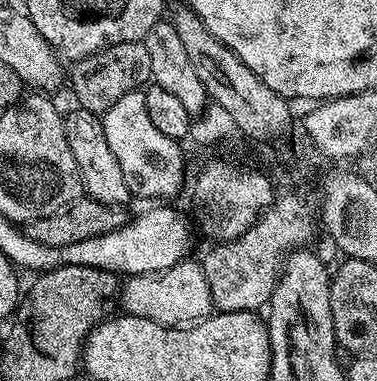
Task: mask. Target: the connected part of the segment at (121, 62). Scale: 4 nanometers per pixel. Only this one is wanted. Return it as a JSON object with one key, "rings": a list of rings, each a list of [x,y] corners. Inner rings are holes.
{"rings":[[[144,41],[115,43],[98,53],[80,57],[72,62],[67,73],[68,84],[73,84],[77,96],[76,104],[98,115],[104,115],[123,95],[144,90],[152,79],[151,58]]]}

